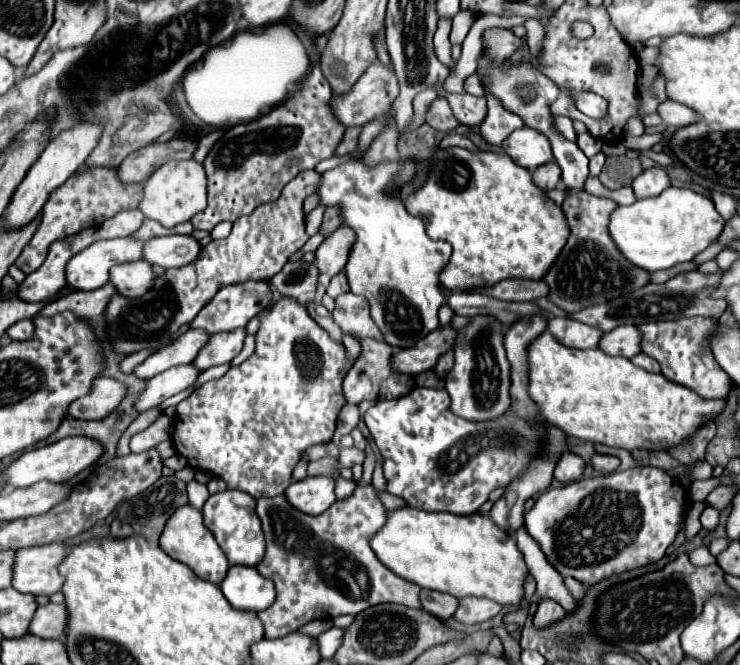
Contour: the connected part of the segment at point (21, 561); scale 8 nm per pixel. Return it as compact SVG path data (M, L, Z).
M62 541L20 549L14 563L12 587L20 593L54 595L62 589L64 577L58 571L70 547Z

